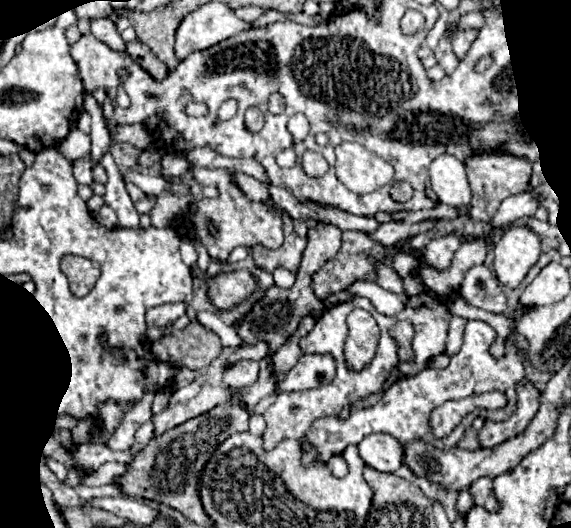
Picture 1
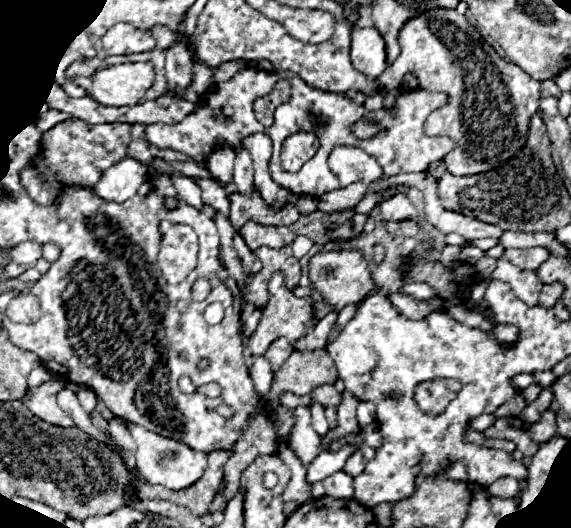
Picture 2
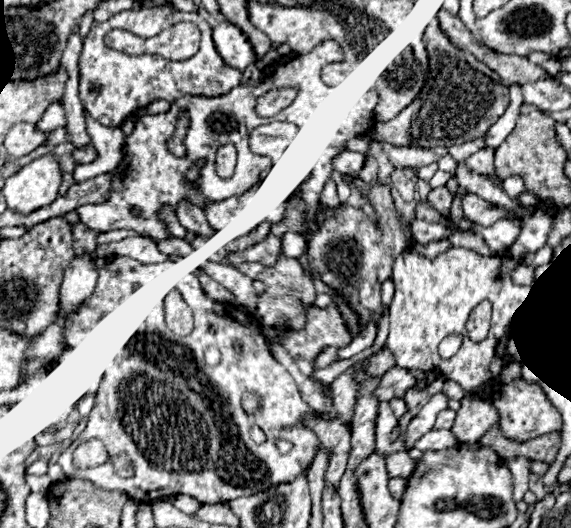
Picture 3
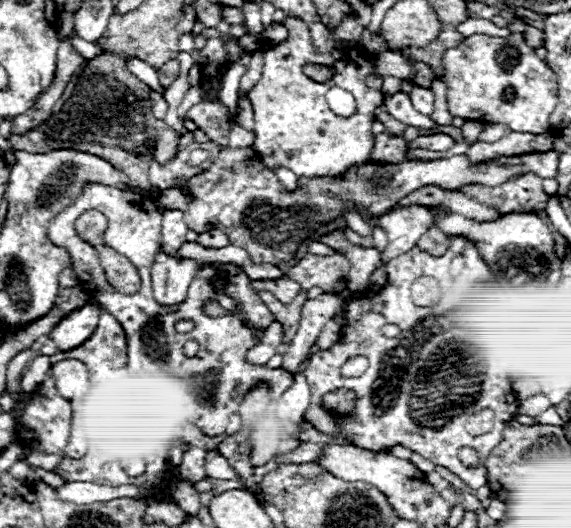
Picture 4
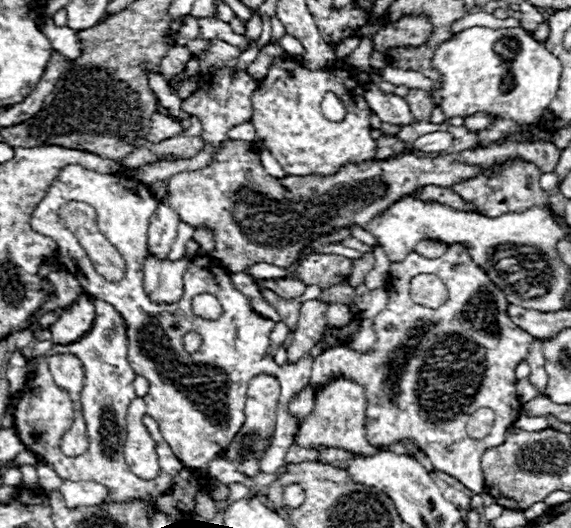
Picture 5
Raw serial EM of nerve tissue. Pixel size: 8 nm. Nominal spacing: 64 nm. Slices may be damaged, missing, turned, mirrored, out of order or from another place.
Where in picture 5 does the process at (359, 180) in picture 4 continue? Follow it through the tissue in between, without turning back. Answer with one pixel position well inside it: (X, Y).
(260, 218)

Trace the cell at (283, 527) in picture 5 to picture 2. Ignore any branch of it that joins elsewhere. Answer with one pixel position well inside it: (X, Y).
(120, 85)

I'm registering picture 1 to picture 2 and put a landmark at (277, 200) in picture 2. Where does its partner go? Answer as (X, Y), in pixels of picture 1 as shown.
(337, 282)

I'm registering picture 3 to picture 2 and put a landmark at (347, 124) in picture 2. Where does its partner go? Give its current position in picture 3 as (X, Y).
(253, 109)

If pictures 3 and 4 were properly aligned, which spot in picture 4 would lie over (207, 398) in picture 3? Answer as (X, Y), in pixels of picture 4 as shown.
(424, 339)

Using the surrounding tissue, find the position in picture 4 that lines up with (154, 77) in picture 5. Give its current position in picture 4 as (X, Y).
(156, 84)

